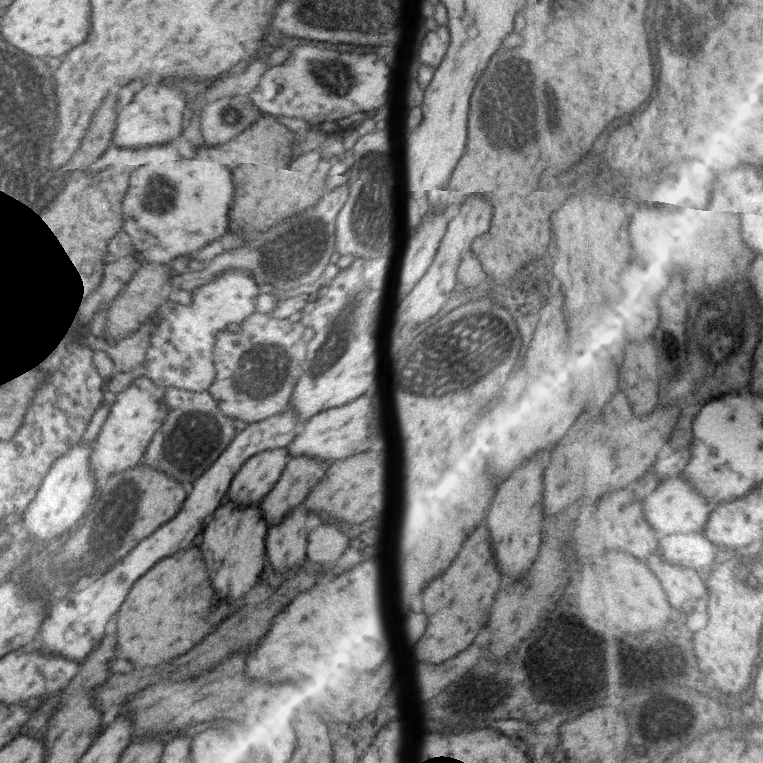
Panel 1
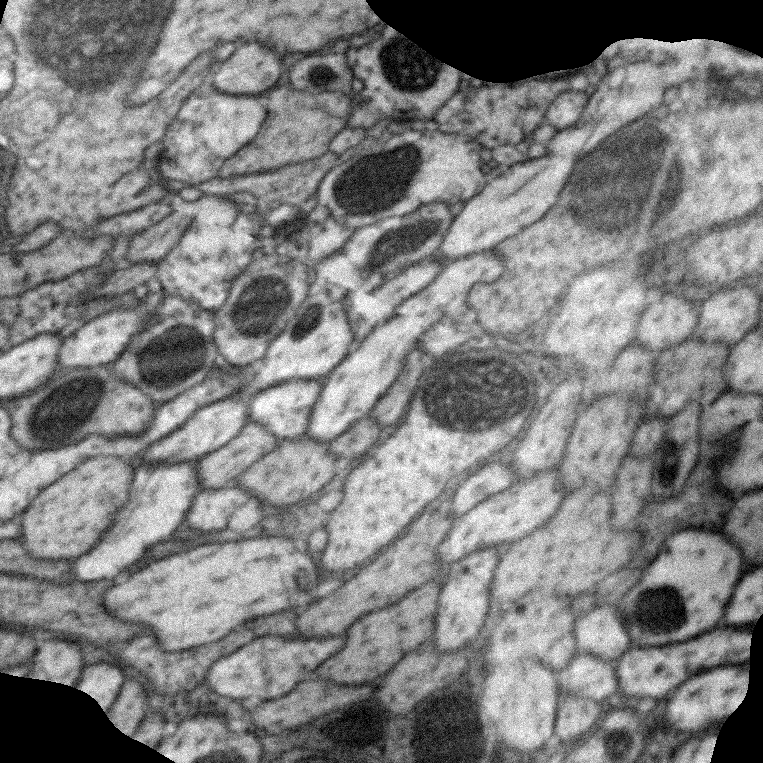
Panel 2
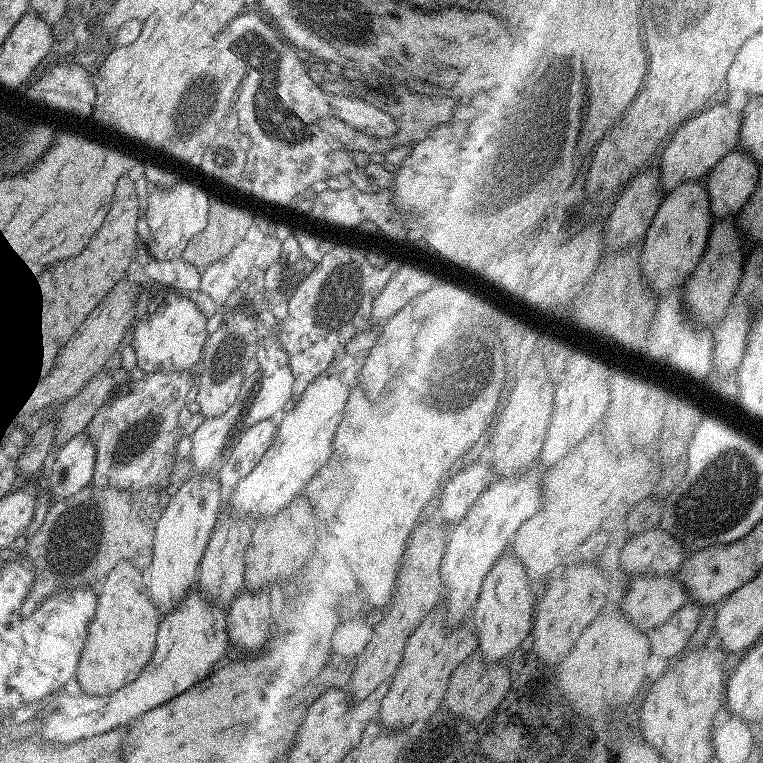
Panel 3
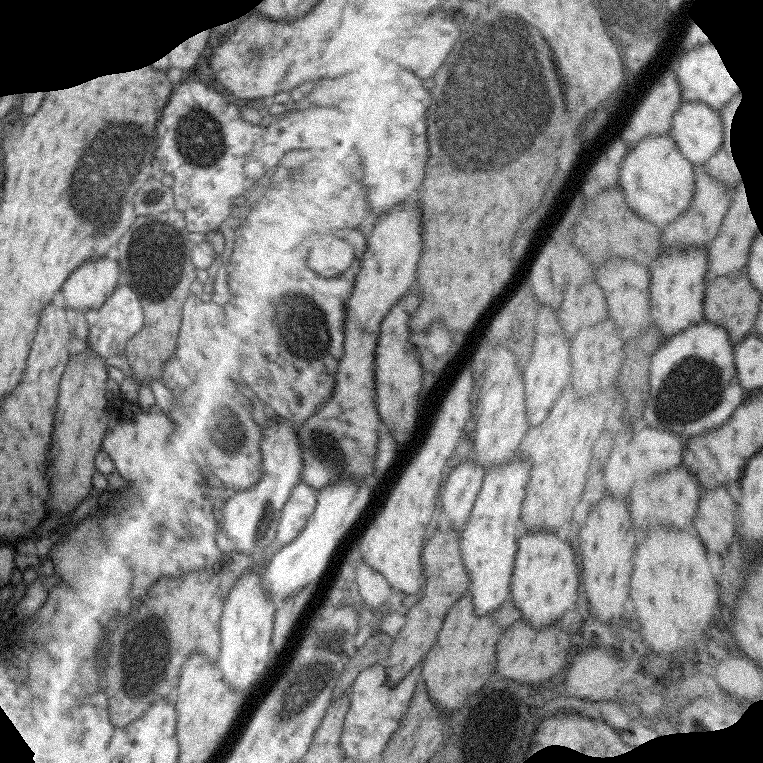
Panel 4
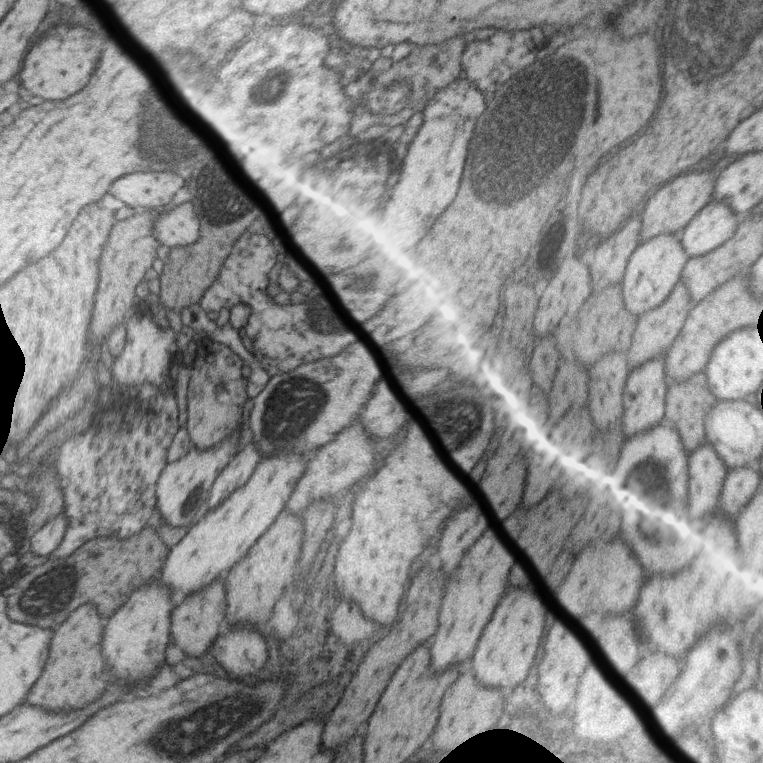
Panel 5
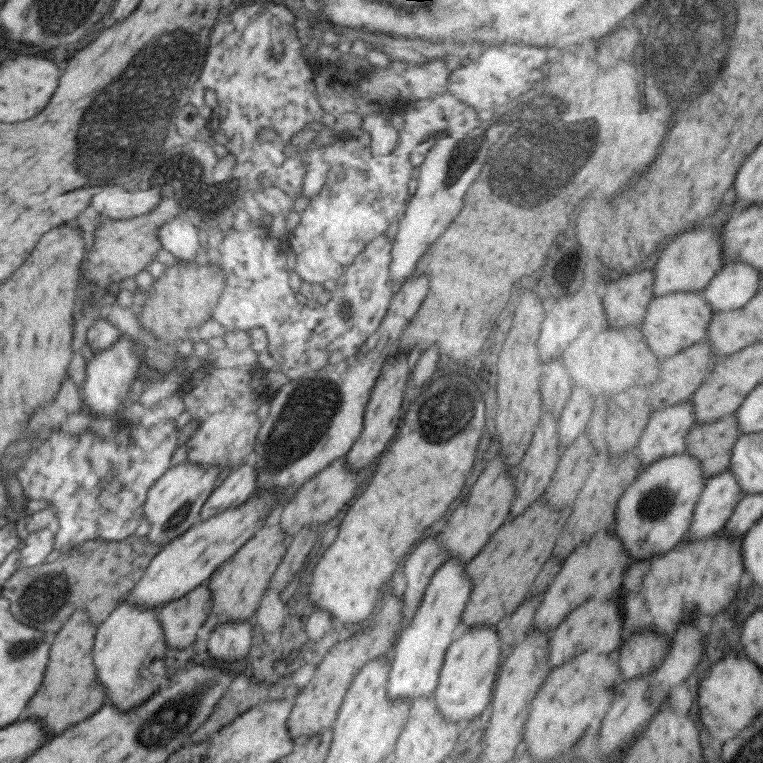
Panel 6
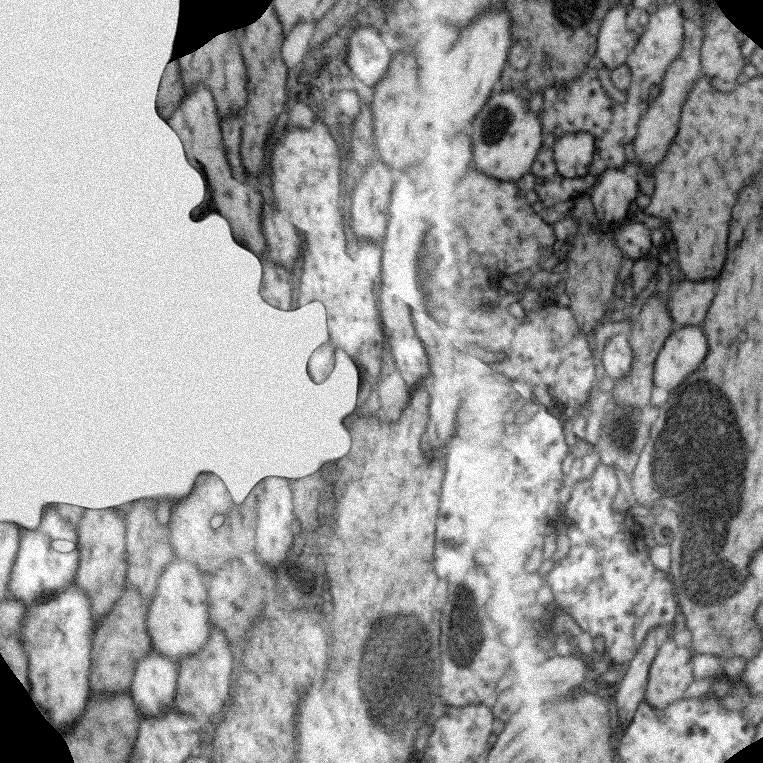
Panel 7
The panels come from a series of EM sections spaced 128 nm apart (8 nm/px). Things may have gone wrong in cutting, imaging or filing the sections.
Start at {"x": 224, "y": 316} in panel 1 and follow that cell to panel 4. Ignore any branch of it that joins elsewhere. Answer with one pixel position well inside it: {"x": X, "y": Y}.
{"x": 140, "y": 445}

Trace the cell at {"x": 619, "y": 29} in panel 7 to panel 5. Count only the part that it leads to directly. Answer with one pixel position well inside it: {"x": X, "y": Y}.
{"x": 44, "y": 541}

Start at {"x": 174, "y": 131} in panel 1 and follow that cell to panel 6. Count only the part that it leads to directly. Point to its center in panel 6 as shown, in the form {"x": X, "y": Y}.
{"x": 123, "y": 201}

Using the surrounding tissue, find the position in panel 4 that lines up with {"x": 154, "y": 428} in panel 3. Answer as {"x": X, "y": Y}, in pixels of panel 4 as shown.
{"x": 187, "y": 499}

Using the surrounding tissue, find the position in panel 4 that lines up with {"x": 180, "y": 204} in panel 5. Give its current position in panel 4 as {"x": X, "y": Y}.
{"x": 118, "y": 300}

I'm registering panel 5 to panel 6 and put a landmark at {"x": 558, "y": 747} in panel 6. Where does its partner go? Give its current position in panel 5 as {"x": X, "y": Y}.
{"x": 600, "y": 742}

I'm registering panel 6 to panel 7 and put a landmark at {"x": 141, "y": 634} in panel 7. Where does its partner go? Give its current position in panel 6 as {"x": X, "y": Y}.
{"x": 708, "y": 338}

